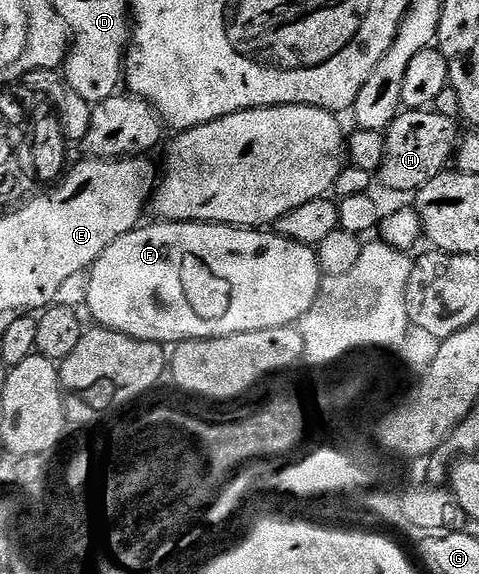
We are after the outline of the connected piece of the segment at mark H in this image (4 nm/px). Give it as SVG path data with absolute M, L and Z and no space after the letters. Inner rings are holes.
M405 110L398 113L385 135L385 155L381 161L379 182L387 188L416 192L424 188L435 176L446 173L448 164L454 157L459 133L458 123L452 118L436 112Z

